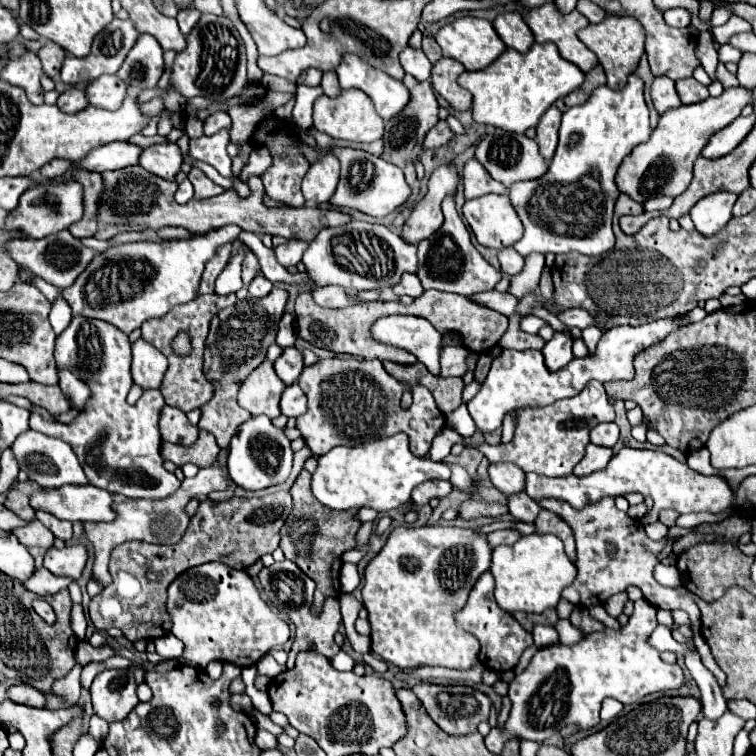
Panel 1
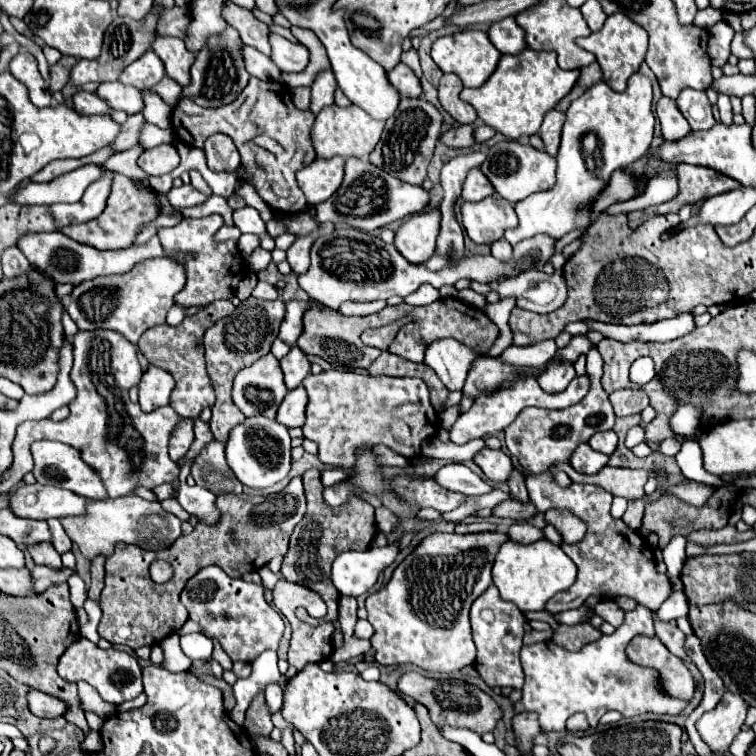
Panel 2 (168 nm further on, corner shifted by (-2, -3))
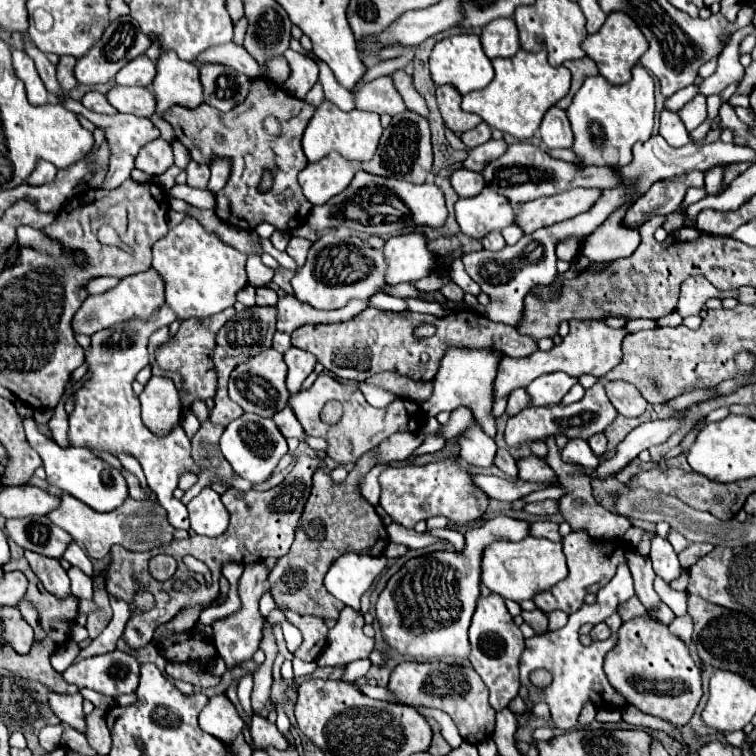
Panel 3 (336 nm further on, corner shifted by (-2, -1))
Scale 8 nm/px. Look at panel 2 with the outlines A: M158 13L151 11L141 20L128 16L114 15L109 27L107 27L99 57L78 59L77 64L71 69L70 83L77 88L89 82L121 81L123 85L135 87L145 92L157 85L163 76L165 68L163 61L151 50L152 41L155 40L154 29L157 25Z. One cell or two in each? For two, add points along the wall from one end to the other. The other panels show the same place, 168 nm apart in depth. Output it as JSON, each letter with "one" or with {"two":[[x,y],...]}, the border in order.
{"A":{"two":[[150,50],[146,50],[133,60],[120,73],[119,79]]}}

